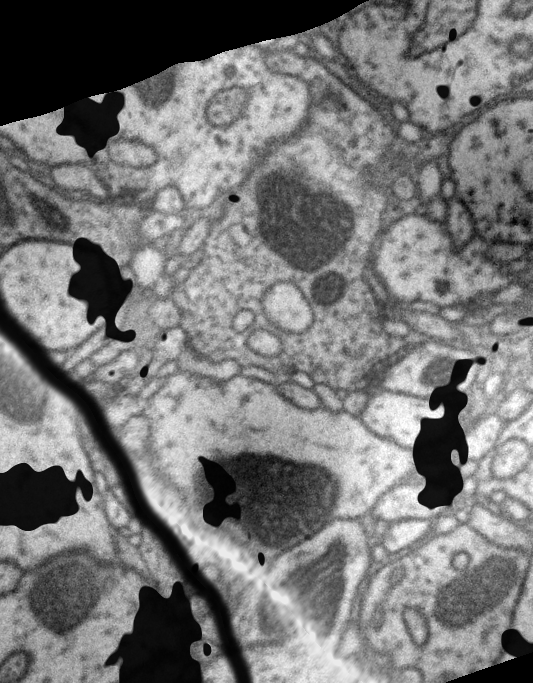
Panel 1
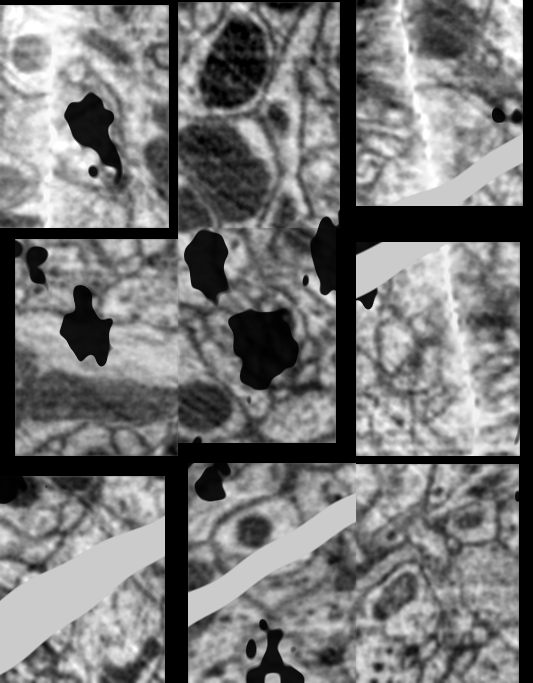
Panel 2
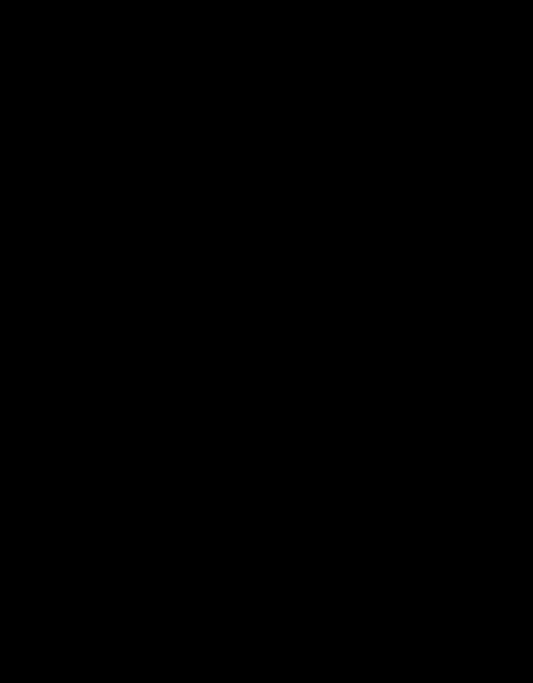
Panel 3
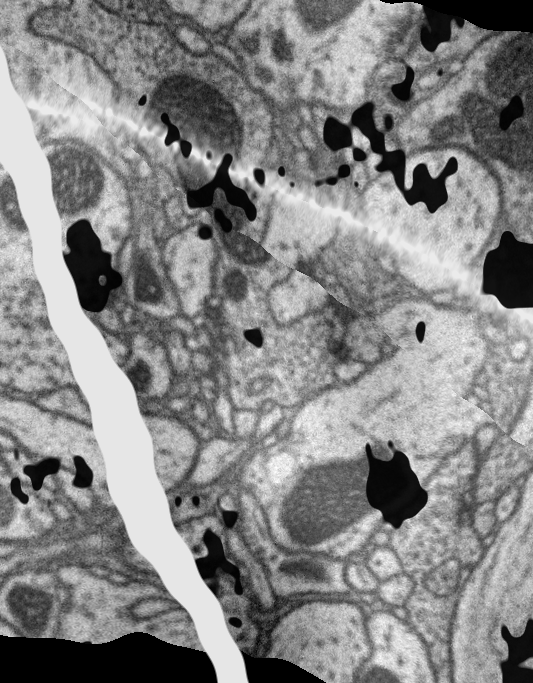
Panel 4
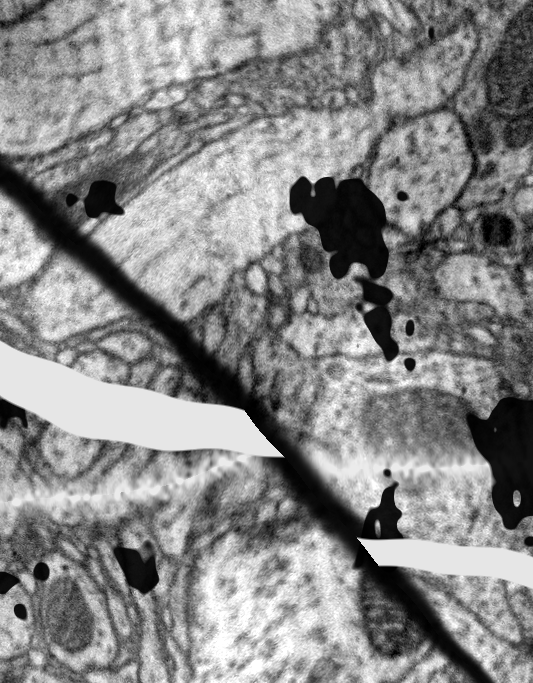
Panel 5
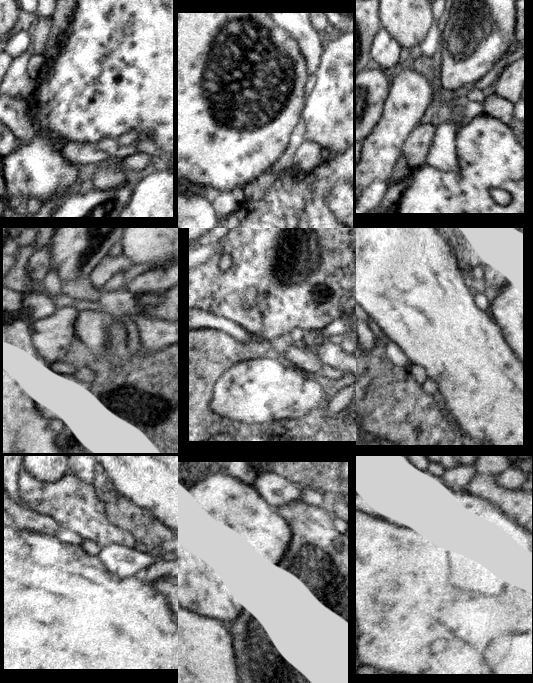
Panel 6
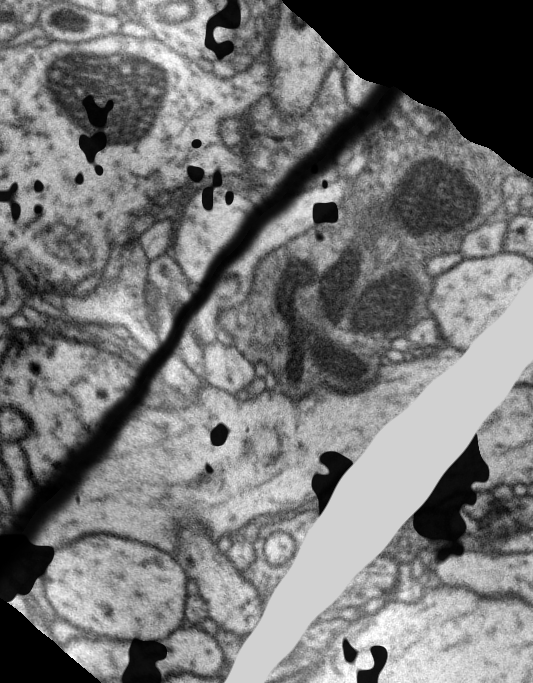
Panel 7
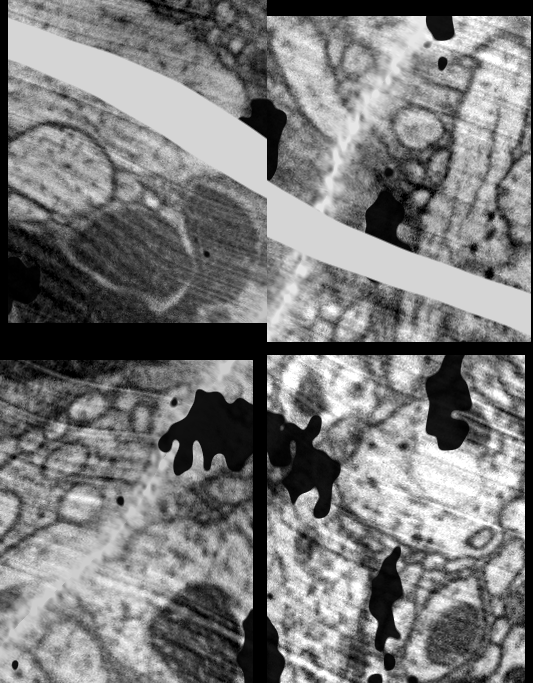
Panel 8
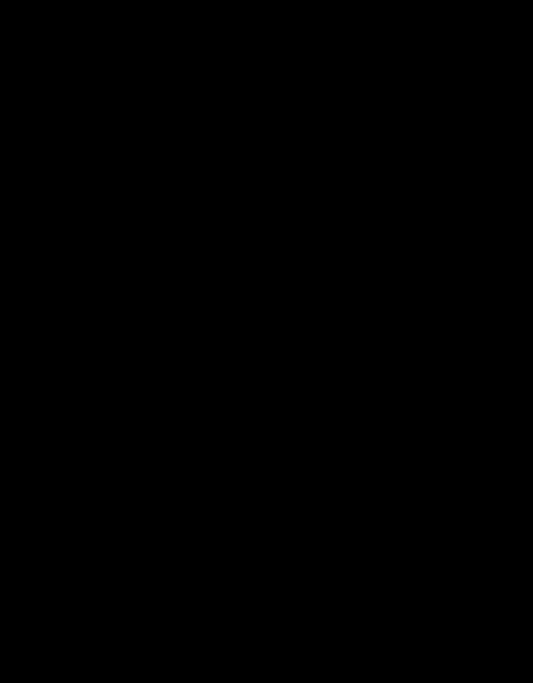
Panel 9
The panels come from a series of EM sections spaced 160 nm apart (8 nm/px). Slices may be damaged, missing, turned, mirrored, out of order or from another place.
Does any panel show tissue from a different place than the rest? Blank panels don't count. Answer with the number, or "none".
2

